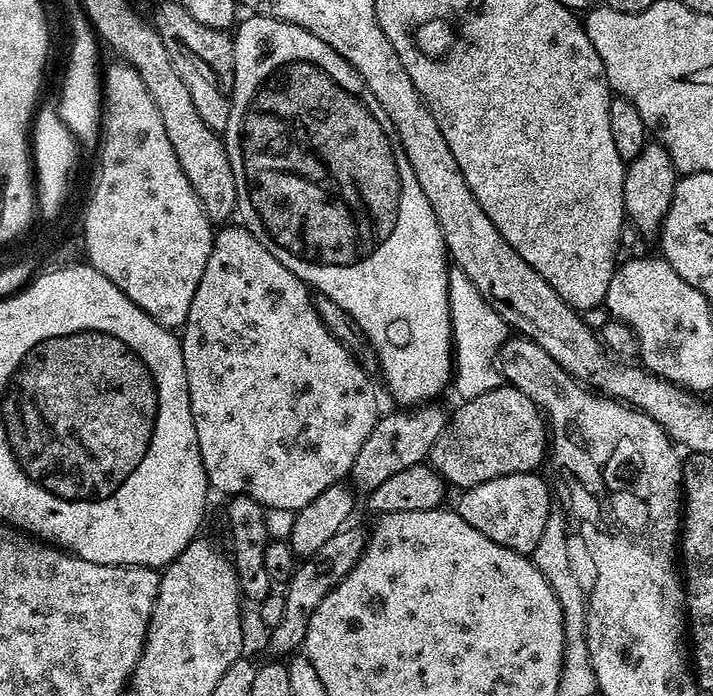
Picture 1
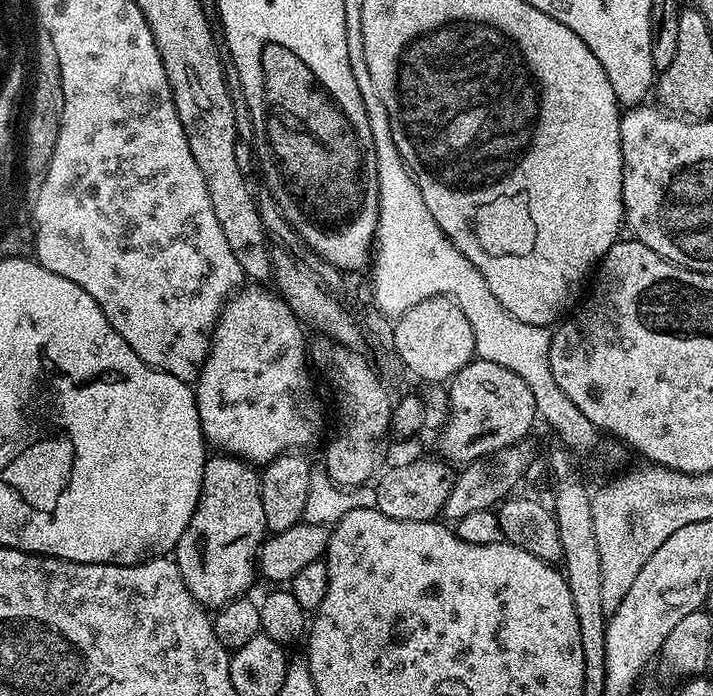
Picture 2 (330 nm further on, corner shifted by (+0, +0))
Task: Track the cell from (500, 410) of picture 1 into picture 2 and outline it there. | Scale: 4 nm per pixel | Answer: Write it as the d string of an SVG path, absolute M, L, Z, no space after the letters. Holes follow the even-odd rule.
M435 459L408 460L405 464L394 465L389 472L381 471L374 484L377 510L386 514L386 518L398 518L402 522L436 520L450 496L454 472L447 468L449 465L443 459Z

